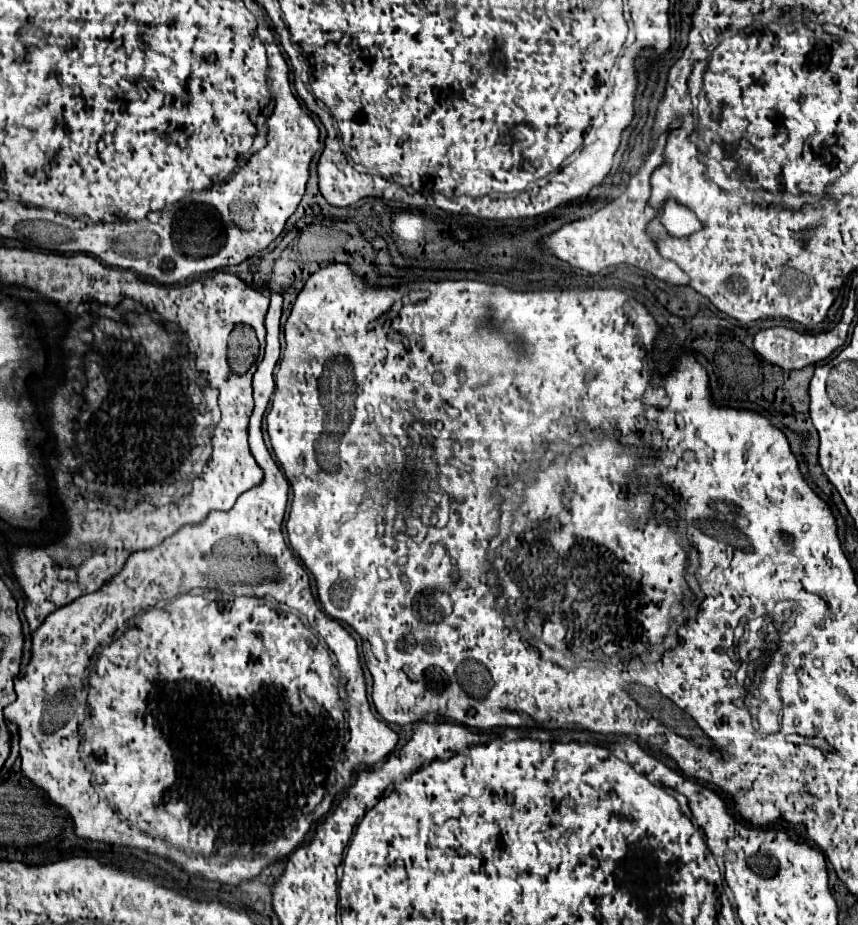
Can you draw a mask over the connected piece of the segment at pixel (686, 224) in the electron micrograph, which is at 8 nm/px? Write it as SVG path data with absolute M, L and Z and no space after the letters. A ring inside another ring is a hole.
M668 200L664 206L664 216L662 216L662 224L666 226L666 230L672 236L688 236L694 230L702 228L702 224L698 222L698 218L684 206L676 204L674 200Z

